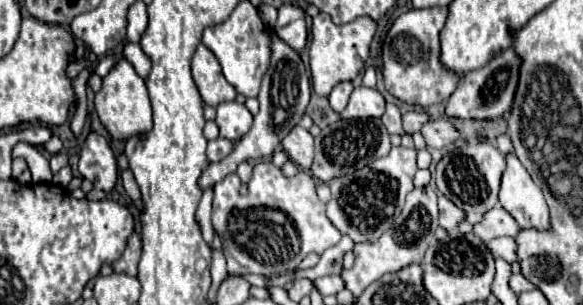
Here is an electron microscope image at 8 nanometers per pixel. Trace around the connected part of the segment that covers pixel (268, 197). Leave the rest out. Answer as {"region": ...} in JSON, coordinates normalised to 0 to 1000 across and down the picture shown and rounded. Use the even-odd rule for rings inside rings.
{"region":[[[465,528],[437,541],[424,639],[410,639],[403,567],[369,607],[365,744],[383,790],[393,895],[482,902],[503,889],[530,830],[551,836],[585,784],[585,764],[557,705],[557,666],[540,633],[537,580],[523,561],[513,561],[506,580],[489,580]],[[403,666],[427,679],[403,692]]]}

